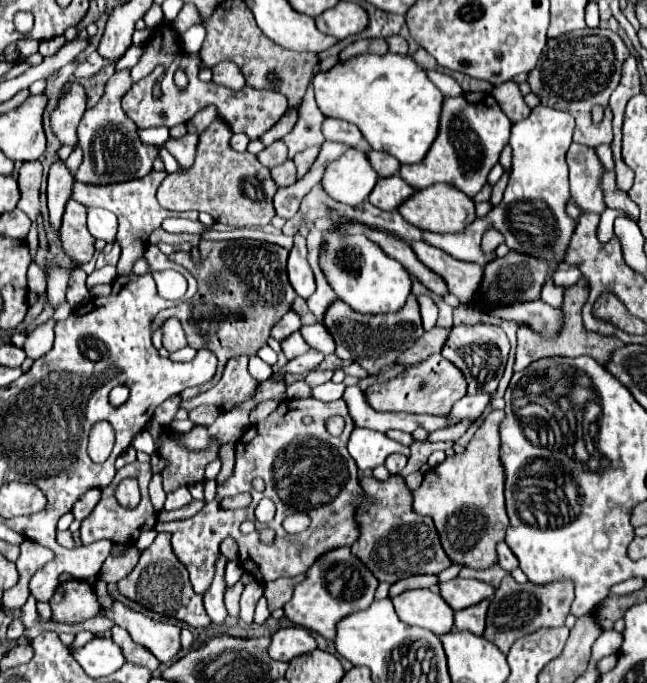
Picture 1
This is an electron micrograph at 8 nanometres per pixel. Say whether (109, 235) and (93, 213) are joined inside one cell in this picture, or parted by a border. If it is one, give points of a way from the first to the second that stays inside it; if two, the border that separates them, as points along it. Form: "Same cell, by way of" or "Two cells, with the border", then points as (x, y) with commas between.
Same cell, by way of (106, 232)

